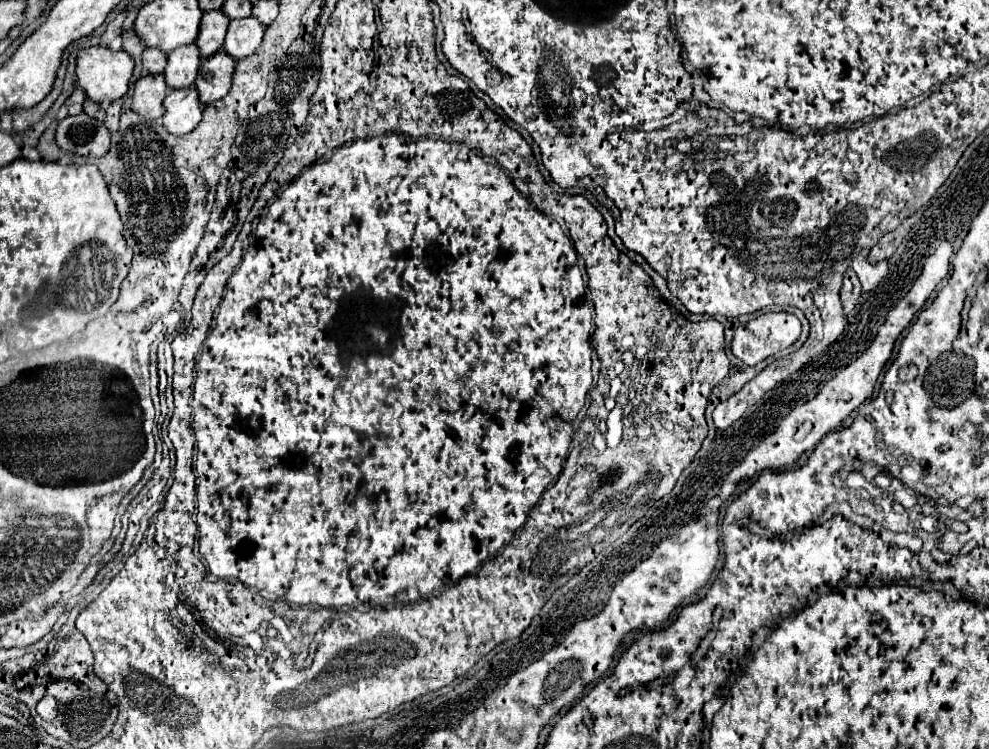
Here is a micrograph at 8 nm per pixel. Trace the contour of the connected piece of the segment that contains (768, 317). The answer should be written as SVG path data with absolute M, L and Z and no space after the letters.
M769 312L739 326L733 336L733 354L753 366L765 358L789 348L801 334L801 322L795 314Z

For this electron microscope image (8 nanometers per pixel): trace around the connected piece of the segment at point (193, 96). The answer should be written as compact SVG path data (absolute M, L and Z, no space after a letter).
M185 88L185 90L171 90L165 98L165 116L163 126L177 136L189 134L203 116L203 102L199 100L197 90Z

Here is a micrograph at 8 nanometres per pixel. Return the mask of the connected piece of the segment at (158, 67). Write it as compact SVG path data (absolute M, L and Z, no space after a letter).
M145 48L145 52L143 52L143 68L149 74L161 74L163 68L165 68L165 58L167 58L167 54L161 54L161 50Z

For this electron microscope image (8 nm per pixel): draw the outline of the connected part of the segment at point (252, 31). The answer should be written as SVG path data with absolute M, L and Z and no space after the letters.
M249 16L243 20L241 18L231 20L223 50L235 60L251 56L259 48L263 36L265 36L265 26L255 16Z

